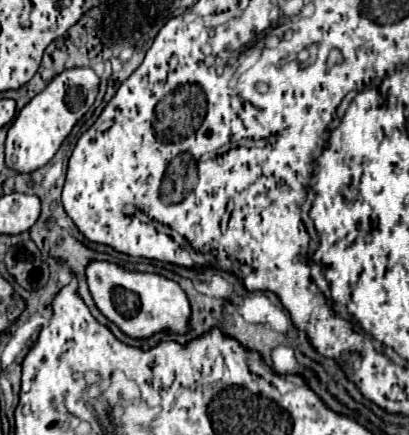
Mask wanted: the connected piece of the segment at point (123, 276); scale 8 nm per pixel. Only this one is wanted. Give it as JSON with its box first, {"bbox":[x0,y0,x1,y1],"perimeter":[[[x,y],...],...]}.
{"bbox":[86,260,190,338],"perimeter":[[[90,260],[86,266],[86,280],[98,310],[112,320],[124,334],[132,338],[150,338],[152,334],[170,328],[170,332],[186,332],[190,304],[184,290],[162,274],[130,272],[118,264],[104,260]]]}

